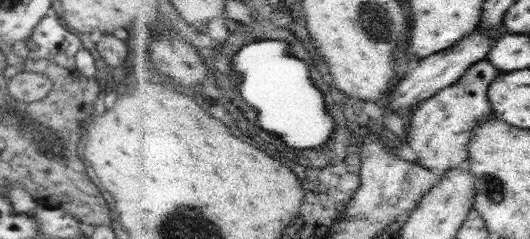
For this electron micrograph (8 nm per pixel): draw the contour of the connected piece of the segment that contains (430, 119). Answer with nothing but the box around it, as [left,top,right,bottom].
[408,59,503,174]

